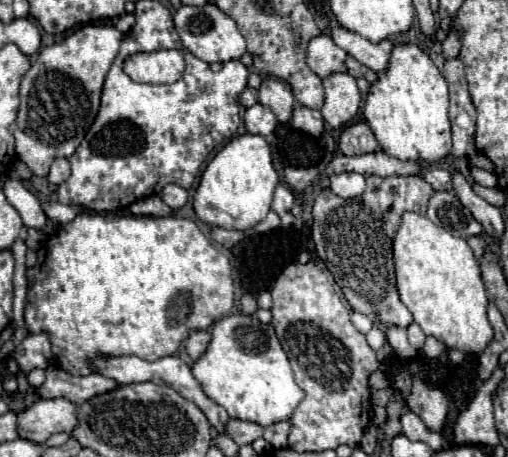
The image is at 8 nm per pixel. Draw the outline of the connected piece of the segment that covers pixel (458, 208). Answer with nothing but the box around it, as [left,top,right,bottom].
[427,190,485,238]

